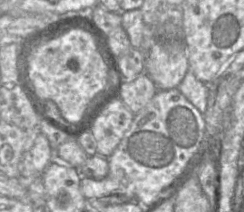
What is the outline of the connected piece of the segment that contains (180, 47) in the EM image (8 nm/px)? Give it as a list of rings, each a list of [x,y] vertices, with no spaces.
[[[183,40],[157,42],[147,53],[145,73],[156,85],[157,91],[177,88],[188,70]]]

